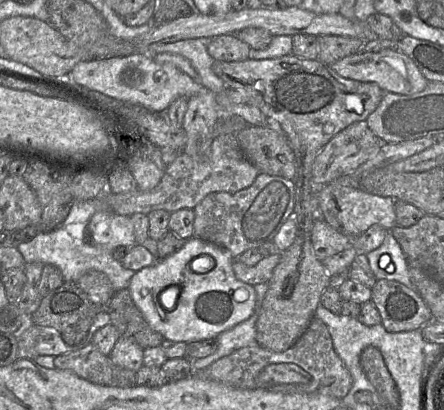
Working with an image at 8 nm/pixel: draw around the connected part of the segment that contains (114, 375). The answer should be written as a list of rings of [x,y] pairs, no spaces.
[[[93,342],[79,350],[54,357],[54,365],[98,385],[122,388],[137,385],[136,372],[115,365]]]

